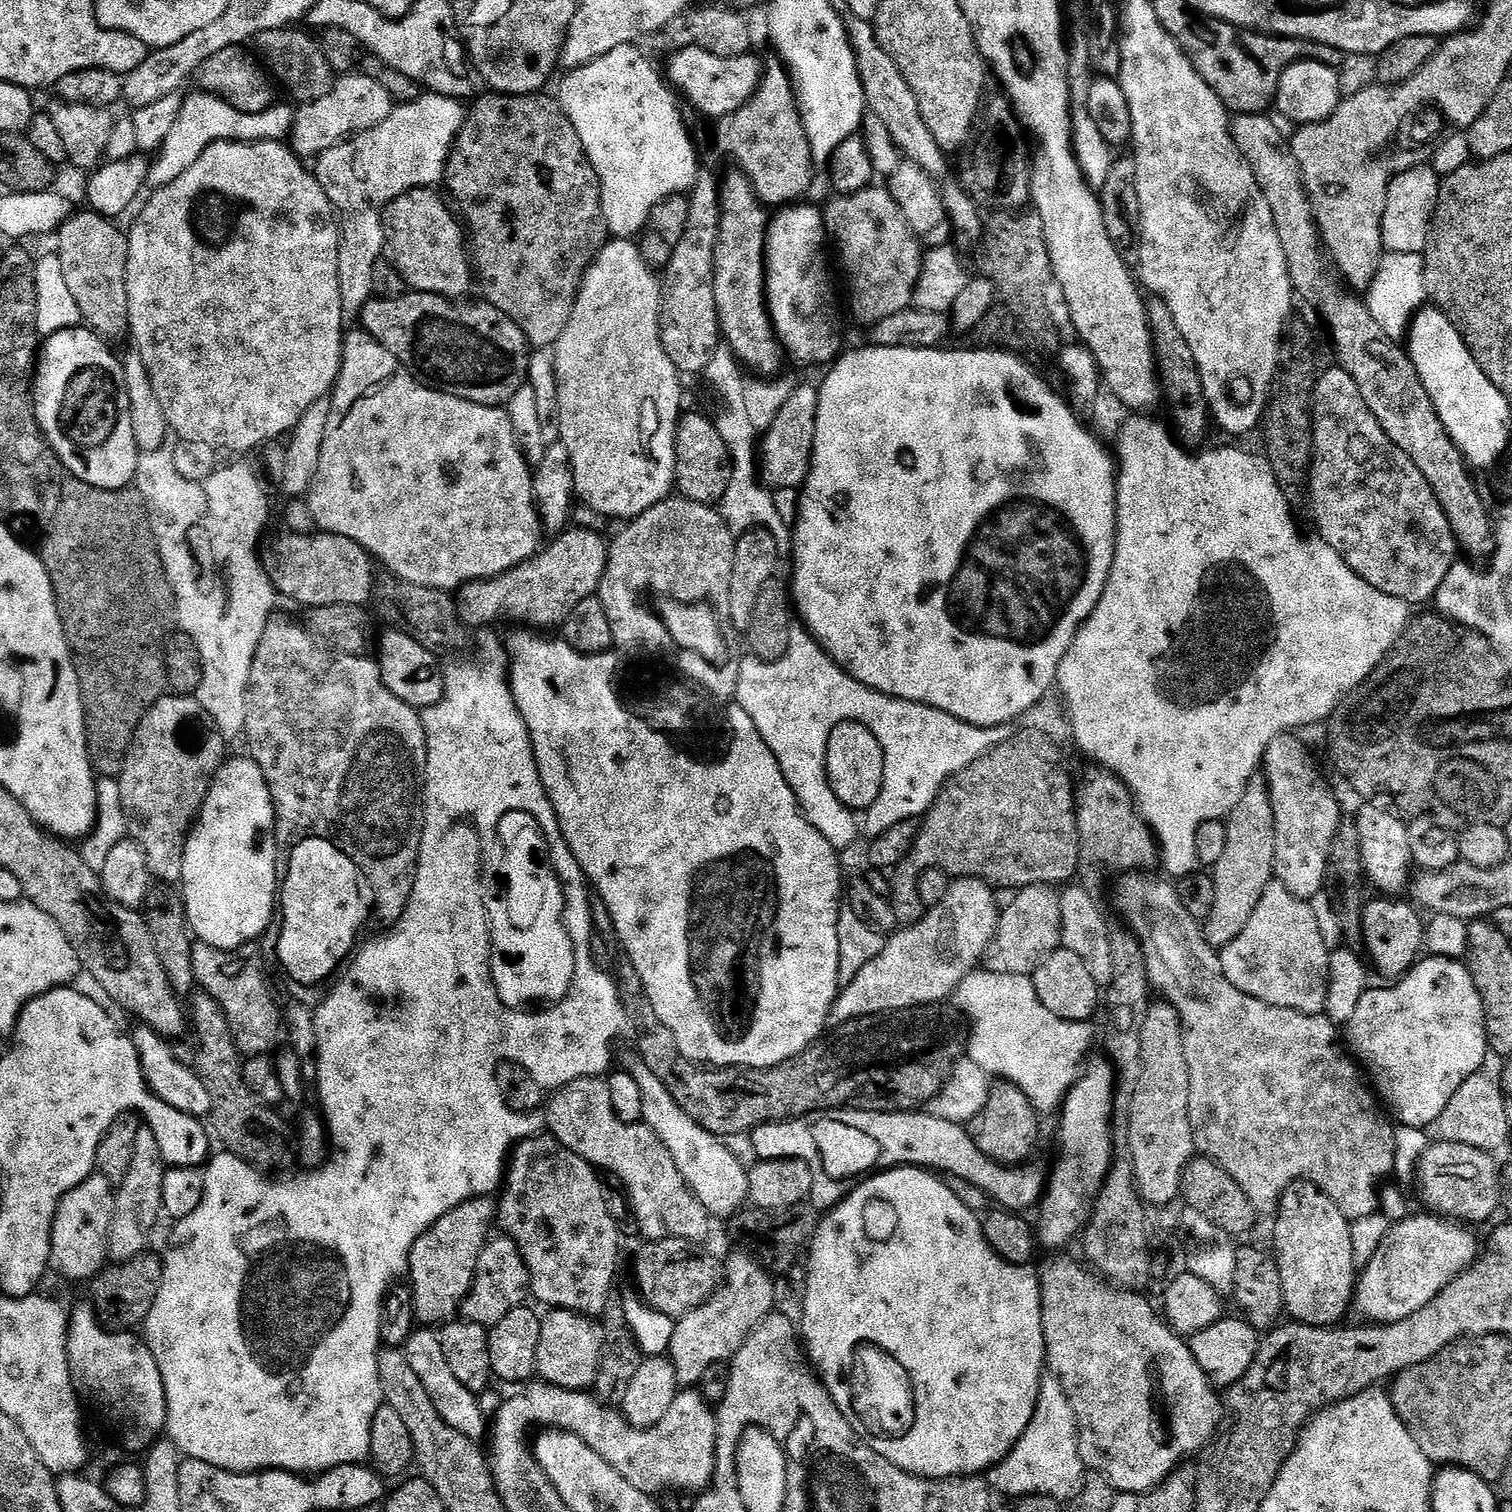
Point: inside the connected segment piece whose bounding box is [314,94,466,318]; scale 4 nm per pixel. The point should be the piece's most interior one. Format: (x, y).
(409, 149)

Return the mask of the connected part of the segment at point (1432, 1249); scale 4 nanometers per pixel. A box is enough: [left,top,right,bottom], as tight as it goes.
[1354,1214,1482,1324]

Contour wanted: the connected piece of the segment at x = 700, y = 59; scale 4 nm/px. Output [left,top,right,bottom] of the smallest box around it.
[666,46,762,118]

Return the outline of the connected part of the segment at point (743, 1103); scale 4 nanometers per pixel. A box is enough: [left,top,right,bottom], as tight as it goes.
[638,1003,970,1138]

